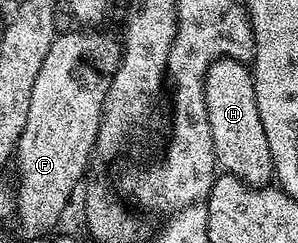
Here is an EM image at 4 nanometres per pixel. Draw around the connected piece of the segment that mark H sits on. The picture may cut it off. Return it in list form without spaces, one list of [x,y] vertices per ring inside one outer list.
[[[215,60],[204,79],[204,93],[217,165],[247,184],[267,185],[273,179],[274,169],[270,142],[266,142],[266,130],[262,130],[262,118],[258,114],[251,67],[243,60]]]

